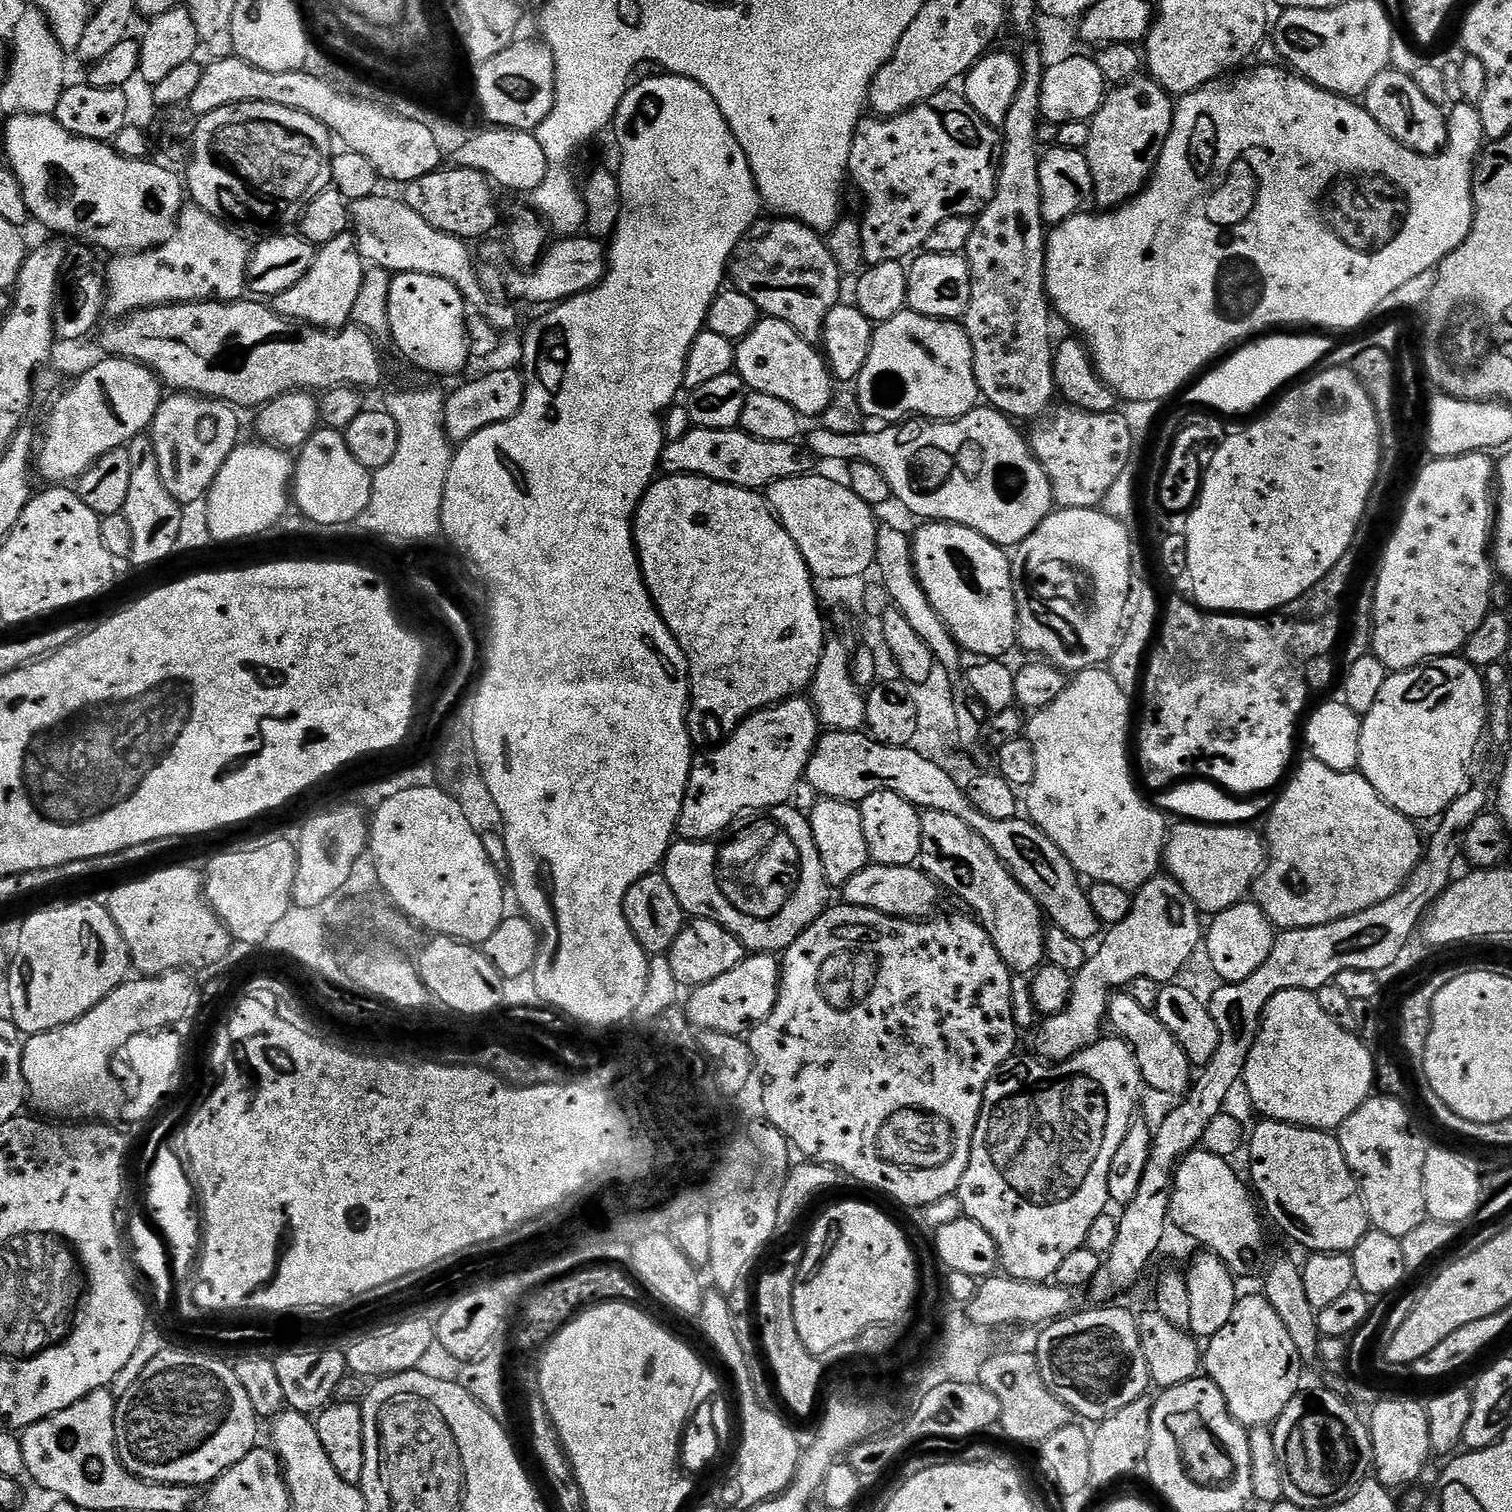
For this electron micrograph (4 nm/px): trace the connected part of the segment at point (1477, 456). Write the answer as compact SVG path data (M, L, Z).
M1483 452L1466 453L1460 457L1446 457L1444 459L1429 459L1429 464L1416 476L1412 489L1408 492L1408 501L1404 504L1404 513L1384 548L1384 561L1380 564L1380 573L1376 576L1374 587L1376 601L1372 611L1372 650L1376 656L1388 667L1389 673L1404 672L1408 668L1419 668L1421 664L1436 660L1440 656L1454 656L1463 649L1470 637L1482 626L1492 608L1492 585L1494 583L1494 564L1490 559L1490 529L1493 527L1494 504L1488 501L1488 495L1494 492L1494 460L1492 456Z

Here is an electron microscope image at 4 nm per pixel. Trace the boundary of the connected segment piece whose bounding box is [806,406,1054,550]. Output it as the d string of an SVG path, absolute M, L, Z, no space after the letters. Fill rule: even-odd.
M977 406L964 416L947 422L925 422L912 418L891 426L881 427L881 432L865 430L854 434L834 434L834 430L817 427L806 439L806 447L817 461L861 460L882 470L890 482L893 497L905 504L911 515L924 522L961 524L1005 550L1015 549L1054 510L1052 487L1046 470L1032 452L1029 441L1016 428L1009 417L991 406Z

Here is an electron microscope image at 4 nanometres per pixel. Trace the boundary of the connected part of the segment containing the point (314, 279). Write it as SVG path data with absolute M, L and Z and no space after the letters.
M345 231L317 251L308 273L290 290L274 297L275 311L290 320L311 324L321 330L339 330L352 319L354 302L362 290L366 261L356 249L356 237Z

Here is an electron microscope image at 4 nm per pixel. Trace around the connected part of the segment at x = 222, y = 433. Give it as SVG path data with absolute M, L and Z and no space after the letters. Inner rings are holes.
M187 392L168 395L161 399L156 417L152 420L150 435L154 442L154 454L158 454L158 470L162 470L162 482L166 490L170 490L181 506L189 506L195 500L203 501L207 497L214 478L218 478L218 470L222 470L226 458L230 458L232 451L241 443L241 413L233 405L222 400L209 400L207 396L194 396Z

